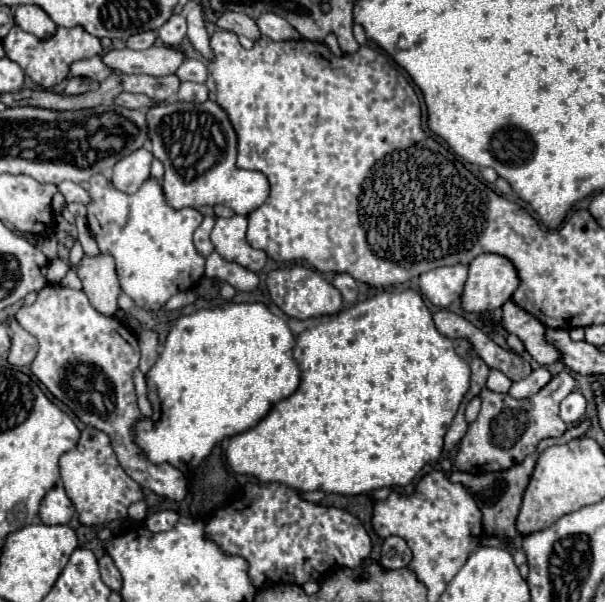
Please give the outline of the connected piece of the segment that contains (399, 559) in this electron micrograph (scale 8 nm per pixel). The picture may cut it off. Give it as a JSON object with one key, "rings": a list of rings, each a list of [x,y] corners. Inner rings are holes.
{"rings":[[[388,536],[382,546],[382,566],[384,568],[406,568],[412,560],[412,550],[400,536]]]}

